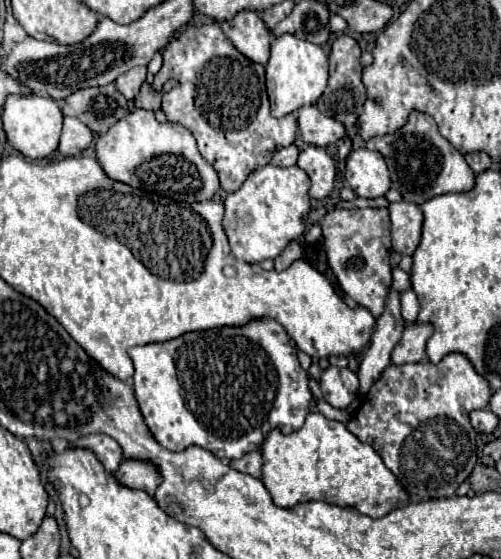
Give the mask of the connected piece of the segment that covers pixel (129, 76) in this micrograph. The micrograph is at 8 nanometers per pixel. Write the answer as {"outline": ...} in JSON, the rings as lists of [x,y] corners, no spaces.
{"outline":[[[133,67],[129,69],[127,73],[119,75],[115,79],[115,85],[117,85],[117,91],[127,99],[127,101],[133,101],[141,83],[145,81],[145,75],[147,75],[147,69],[145,67]]]}

